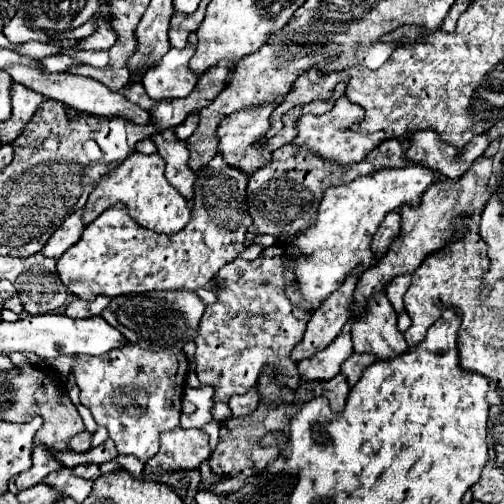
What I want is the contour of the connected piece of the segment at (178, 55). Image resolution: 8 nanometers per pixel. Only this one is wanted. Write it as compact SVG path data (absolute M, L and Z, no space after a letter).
M189 36L189 44L183 50L171 48L157 68L151 68L145 72L141 84L145 92L153 100L167 100L167 98L185 98L195 88L199 76L189 70L189 60L195 54L197 36Z

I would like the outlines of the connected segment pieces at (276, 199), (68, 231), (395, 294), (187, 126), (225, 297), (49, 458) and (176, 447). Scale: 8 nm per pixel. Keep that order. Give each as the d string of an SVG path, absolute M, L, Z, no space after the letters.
M397 140L381 142L381 146L377 146L365 160L349 166L331 164L327 160L323 162L321 156L307 152L307 148L299 148L297 144L287 144L273 154L273 160L265 168L251 174L247 182L247 204L249 204L249 214L253 218L253 226L249 230L253 234L269 234L277 242L287 244L289 240L295 238L299 230L305 230L315 224L323 192L329 186L339 184L339 176L343 180L351 176L349 180L353 180L363 174L373 174L381 168L405 168L411 164L413 162L407 158L401 142Z
M77 210L73 212L61 228L55 230L55 234L47 240L47 244L43 246L43 256L49 256L49 258L61 258L61 254L71 248L79 238L81 238L81 232L83 232L83 220L81 220L81 214L83 210Z
M407 274L407 276L397 276L395 280L391 280L391 284L389 284L387 290L385 290L385 294L387 294L387 298L389 298L389 302L393 304L393 308L395 308L397 314L405 310L403 294L407 292L409 284L411 284L411 276L409 276L409 274Z
M191 114L186 120L174 128L174 133L179 140L186 141L196 130L199 123L199 114Z
M283 256L243 260L235 258L219 270L217 302L205 308L205 314L195 336L195 362L201 386L215 390L215 402L229 402L235 394L245 394L263 374L265 366L273 366L279 386L295 390L299 386L297 364L289 358L293 346L303 338L309 322L307 312L301 312L285 296L283 288L291 284L291 272L283 268Z
M35 446L35 448L33 448L33 466L31 466L27 472L23 472L23 474L17 476L15 486L17 486L19 490L33 488L35 484L43 482L43 478L45 478L49 472L55 472L55 470L59 470L59 468L61 468L61 464L53 458L53 454L51 454L47 448Z
M175 428L161 434L159 452L147 462L147 474L197 470L211 458L209 436L203 430Z

